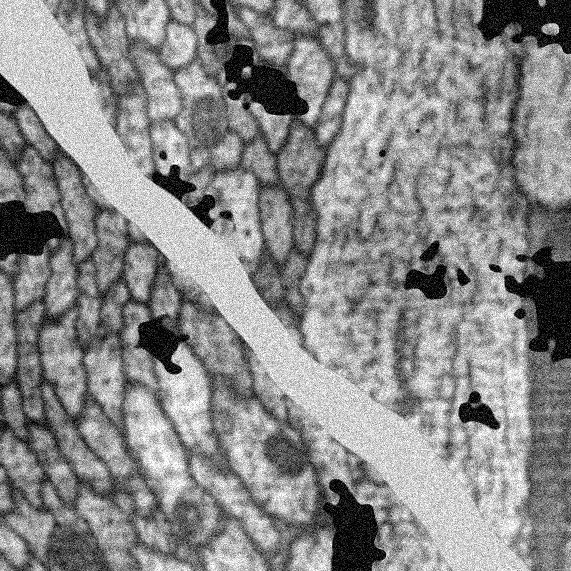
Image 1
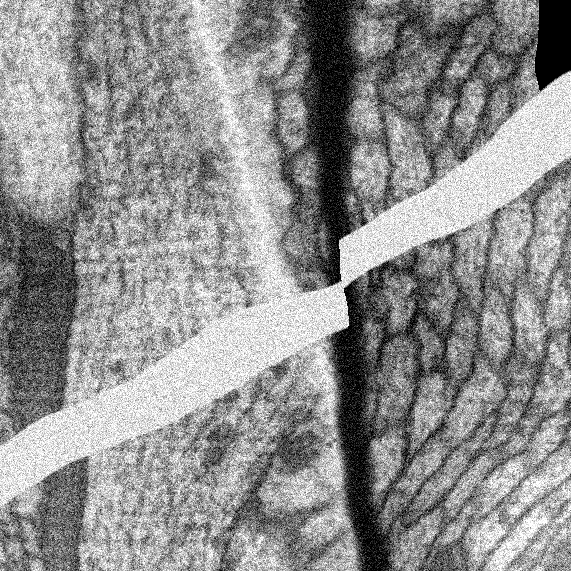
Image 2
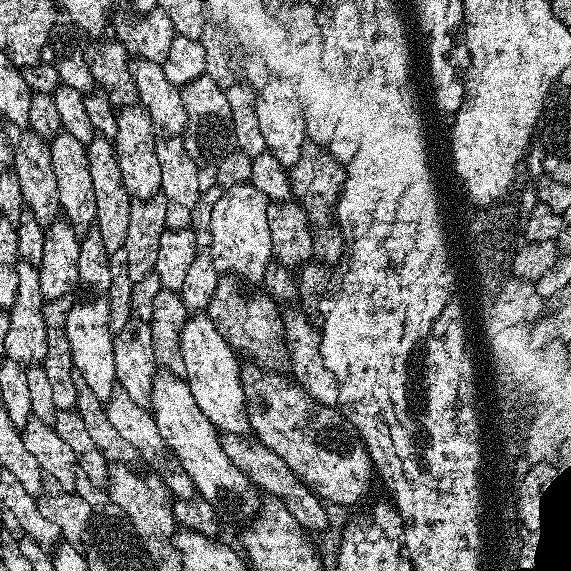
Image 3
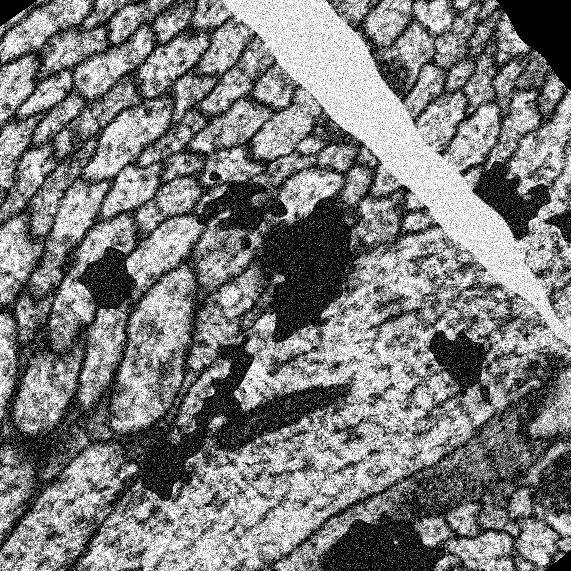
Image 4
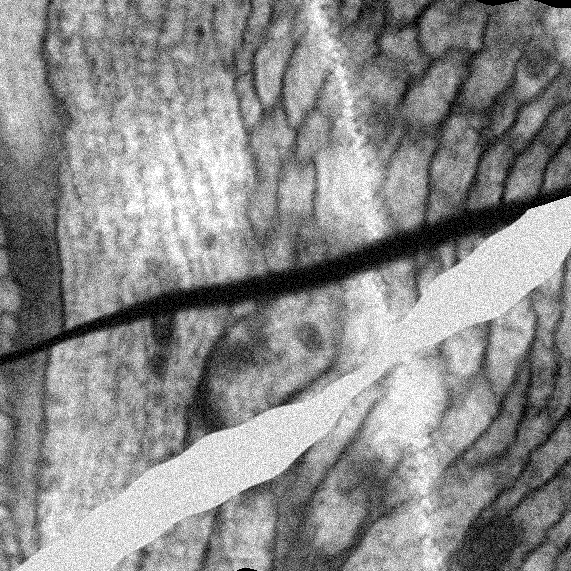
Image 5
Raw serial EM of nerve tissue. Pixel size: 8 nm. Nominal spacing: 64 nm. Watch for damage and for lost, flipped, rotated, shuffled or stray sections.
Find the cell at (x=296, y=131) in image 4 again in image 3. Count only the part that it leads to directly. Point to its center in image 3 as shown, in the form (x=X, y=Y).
(x=180, y=183)

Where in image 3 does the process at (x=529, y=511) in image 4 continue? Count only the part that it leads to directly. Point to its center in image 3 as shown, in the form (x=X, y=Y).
(x=563, y=171)

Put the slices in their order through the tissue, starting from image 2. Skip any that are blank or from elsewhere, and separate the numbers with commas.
2, 1, 3, 5, 4

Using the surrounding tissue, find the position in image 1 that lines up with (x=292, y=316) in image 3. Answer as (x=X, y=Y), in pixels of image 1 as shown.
(x=277, y=296)

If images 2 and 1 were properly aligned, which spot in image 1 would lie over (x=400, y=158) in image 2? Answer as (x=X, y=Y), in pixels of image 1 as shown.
(x=141, y=147)

